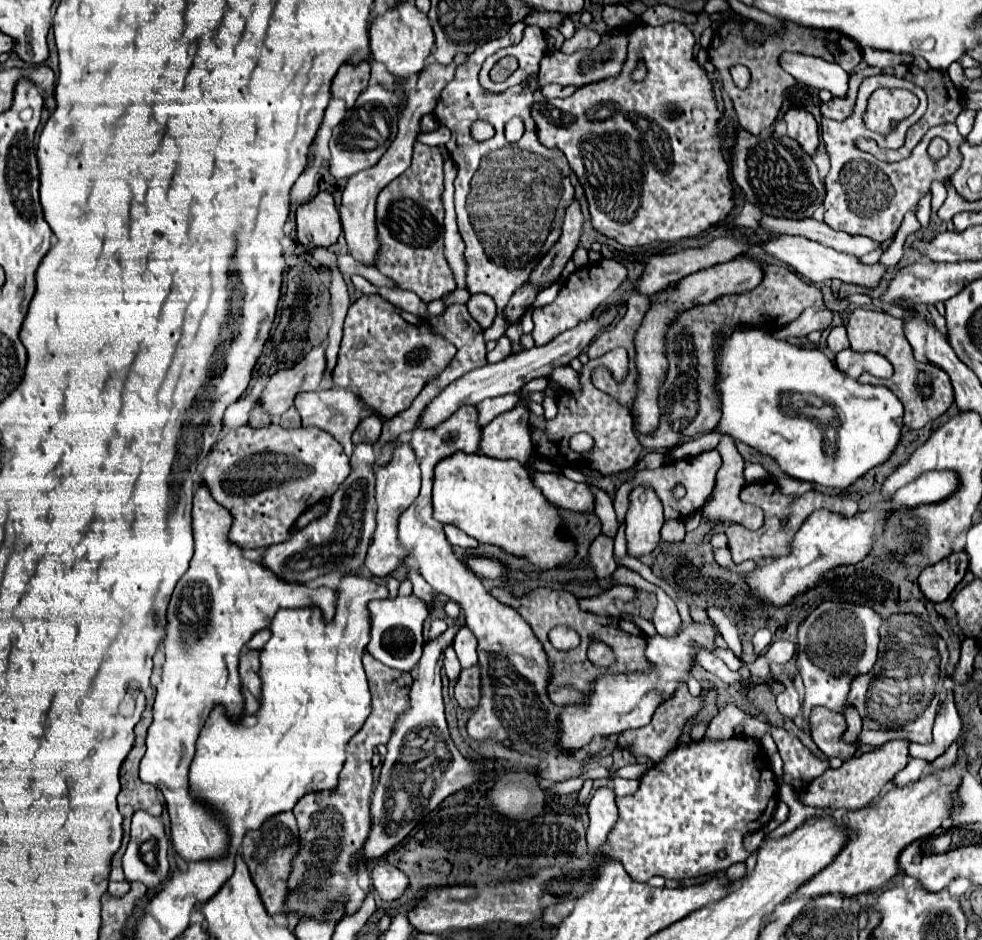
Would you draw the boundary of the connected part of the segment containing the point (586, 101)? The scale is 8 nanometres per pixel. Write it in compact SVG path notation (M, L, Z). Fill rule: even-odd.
M668 22L662 26L648 26L648 24L634 24L628 28L630 30L630 44L628 44L628 60L622 68L622 74L614 80L602 80L596 84L588 84L584 88L578 88L570 98L556 98L556 100L542 100L538 104L534 104L532 108L532 116L536 120L536 128L538 128L538 138L544 146L548 148L558 148L564 152L564 156L570 162L572 172L578 176L578 182L584 188L586 200L588 200L588 208L590 208L590 216L592 216L592 226L594 230L598 230L600 234L604 234L606 238L614 238L616 242L620 242L622 246L644 246L650 244L654 240L664 240L664 242L672 242L672 240L680 240L680 238L692 238L702 234L704 230L708 230L710 226L722 222L724 218L730 216L732 208L734 208L734 186L730 180L730 162L728 158L722 154L722 142L726 138L726 130L718 128L720 116L722 112L716 106L716 98L712 92L712 82L708 78L708 74L704 72L704 68L694 60L694 36L692 32L678 22ZM640 54L644 54L644 66L648 70L644 80L634 80L632 72L640 62Z

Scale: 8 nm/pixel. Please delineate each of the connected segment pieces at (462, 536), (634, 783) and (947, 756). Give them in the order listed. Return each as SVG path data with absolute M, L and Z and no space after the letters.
M446 524L446 526L444 526L444 532L446 532L446 538L450 540L450 544L460 546L460 548L464 548L464 550L468 550L468 548L478 548L478 546L480 546L478 540L470 538L466 532L462 532L460 528L456 528L456 526L452 526L452 524Z
M614 778L612 780L612 790L616 796L628 796L638 790L638 780L624 780L624 778Z
M952 744L940 758L936 758L936 760L932 762L932 768L938 768L938 766L946 768L946 766L950 766L950 764L956 760L956 756L958 756L958 746Z

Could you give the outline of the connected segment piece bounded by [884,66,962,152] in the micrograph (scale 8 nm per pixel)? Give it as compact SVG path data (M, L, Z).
M896 66L896 68L886 68L886 74L896 74L898 78L906 78L918 86L924 88L928 96L928 108L926 114L908 130L904 150L912 152L912 148L918 144L918 140L926 134L928 128L936 124L946 124L954 122L956 116L962 110L960 102L960 92L954 88L950 82L948 74L940 70L922 70L918 66Z

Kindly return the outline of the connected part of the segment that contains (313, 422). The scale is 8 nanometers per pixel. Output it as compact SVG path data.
M330 388L330 390L320 390L320 392L304 392L304 394L296 396L294 404L302 416L302 426L316 426L324 432L330 432L344 446L344 452L348 456L352 454L352 448L354 448L352 432L364 418L364 410L366 410L366 406L362 404L362 400L358 398L358 394L354 390Z

